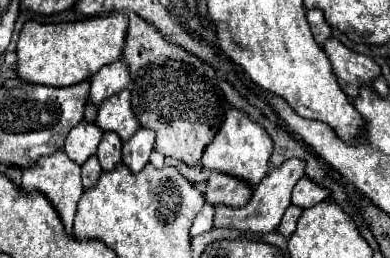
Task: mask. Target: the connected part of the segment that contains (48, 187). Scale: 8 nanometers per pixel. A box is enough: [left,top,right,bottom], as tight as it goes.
[23,150,85,236]

